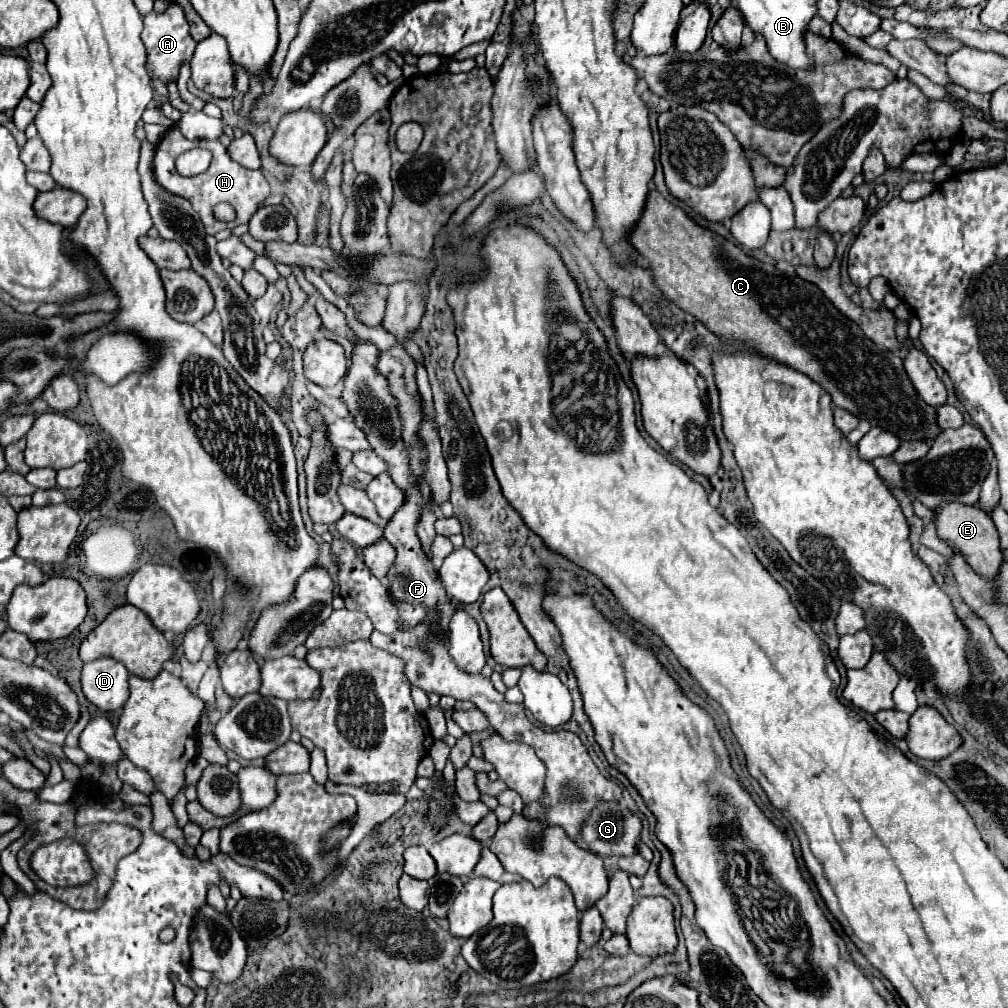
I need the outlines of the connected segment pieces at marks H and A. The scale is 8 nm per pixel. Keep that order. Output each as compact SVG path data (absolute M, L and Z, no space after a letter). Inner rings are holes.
M172 127L164 137L162 141L156 145L156 153L154 153L154 161L152 161L152 173L156 177L156 183L172 193L172 195L180 195L184 199L190 201L190 205L194 207L194 211L198 211L204 227L206 227L206 233L208 235L216 235L218 231L222 229L228 229L228 227L236 227L240 223L248 223L250 217L256 213L256 209L260 207L260 203L268 197L270 193L270 187L262 175L262 171L250 171L242 165L238 165L236 161L230 159L226 147L220 143L220 141L190 141L186 139L178 127ZM192 147L202 147L202 149L208 149L212 153L212 163L210 167L196 175L196 177L182 177L176 167L174 167L174 161L180 153L192 149ZM218 203L230 203L236 211L236 221L234 223L226 223L226 221L218 221L214 217L214 207Z
M172 1L170 7L162 13L148 13L144 15L144 31L142 31L142 41L146 47L146 69L150 73L150 79L160 79L164 85L170 81L178 81L180 67L192 59L192 53L196 49L196 41L190 37L188 31L188 19L186 13L182 11L182 5L178 1Z

